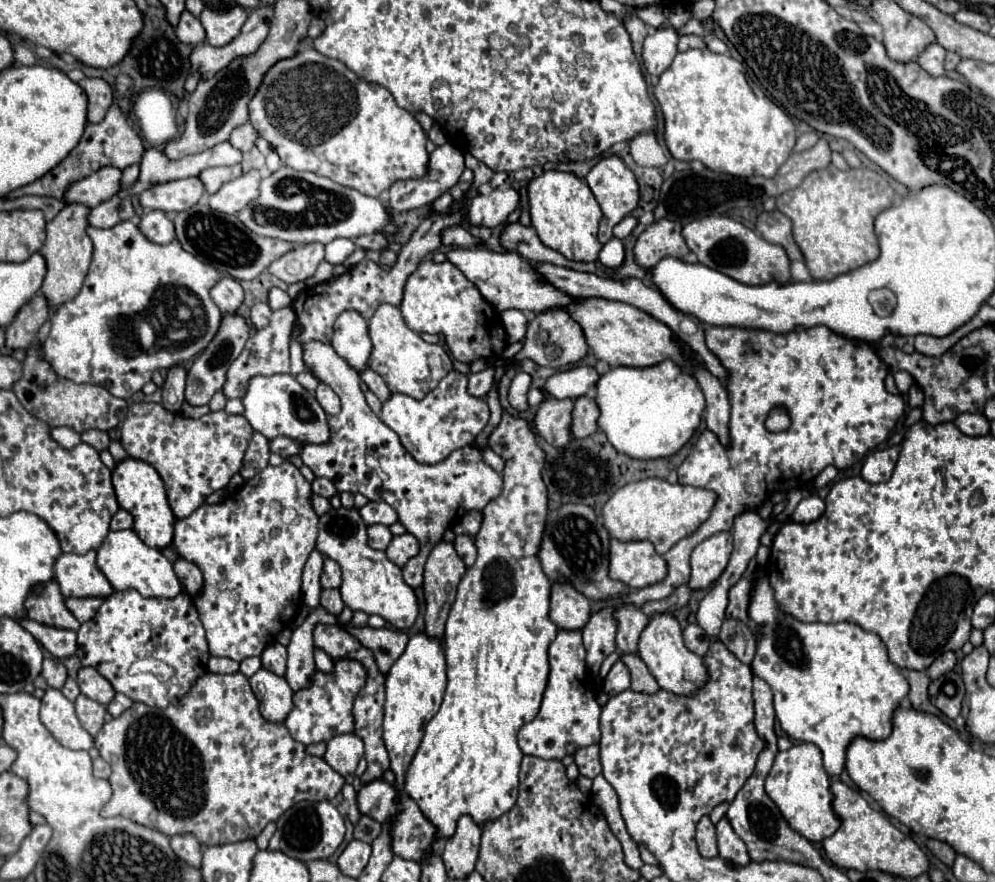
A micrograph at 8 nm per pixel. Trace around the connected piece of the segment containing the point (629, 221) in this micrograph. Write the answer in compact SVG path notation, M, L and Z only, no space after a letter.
M627 215L621 223L615 225L615 237L619 237L619 239L629 237L629 233L635 229L635 225L637 225L637 219L633 215Z

